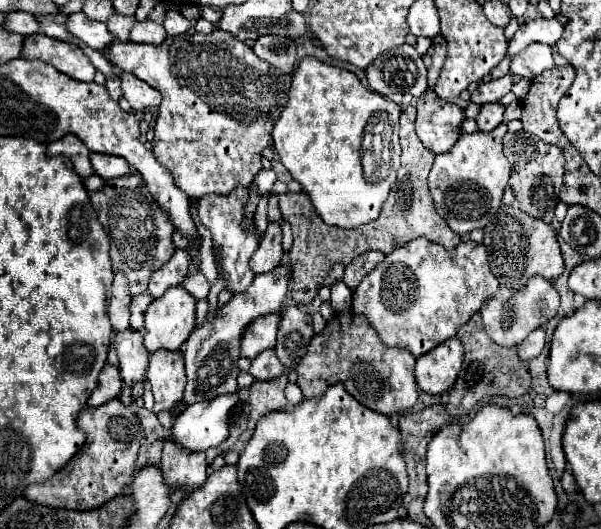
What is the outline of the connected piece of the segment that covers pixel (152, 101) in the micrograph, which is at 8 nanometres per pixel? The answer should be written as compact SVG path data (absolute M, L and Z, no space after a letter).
M121 73L123 97L129 101L133 111L143 111L149 107L157 107L161 103L161 93L149 87L145 81L139 81L135 75Z

